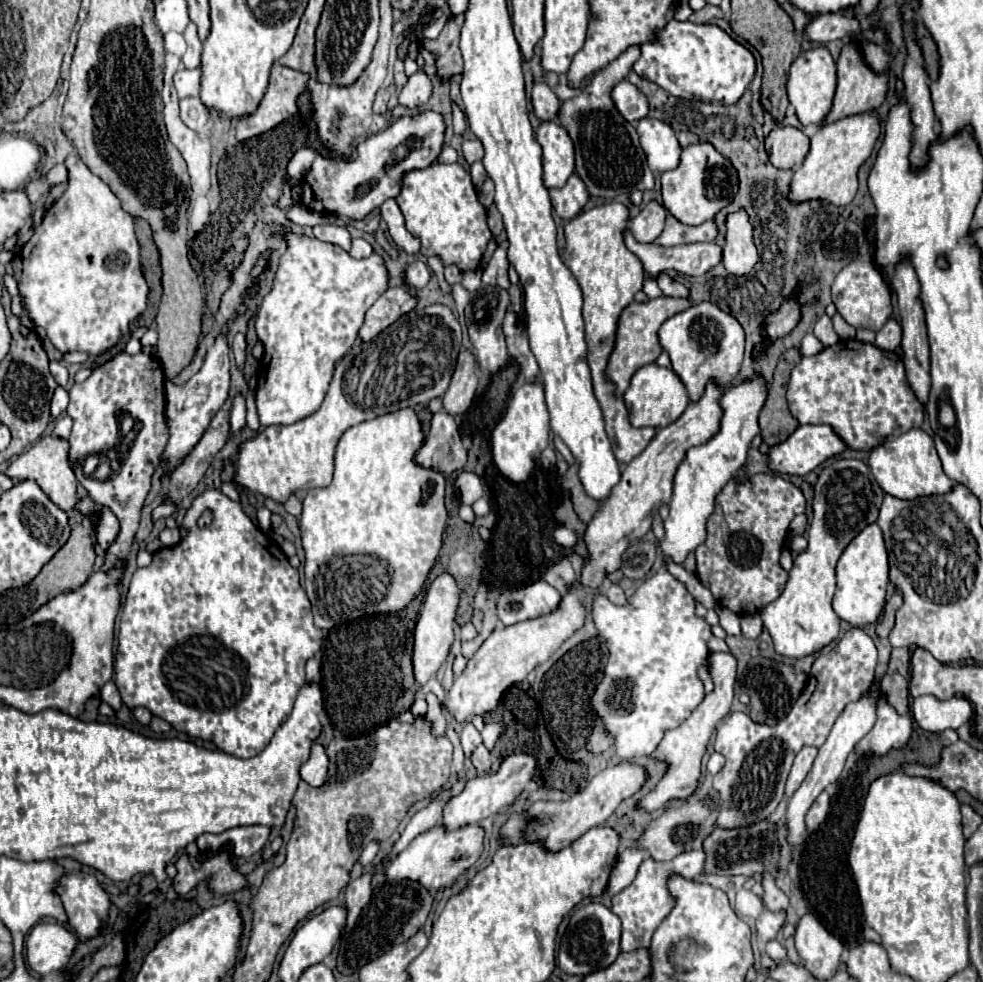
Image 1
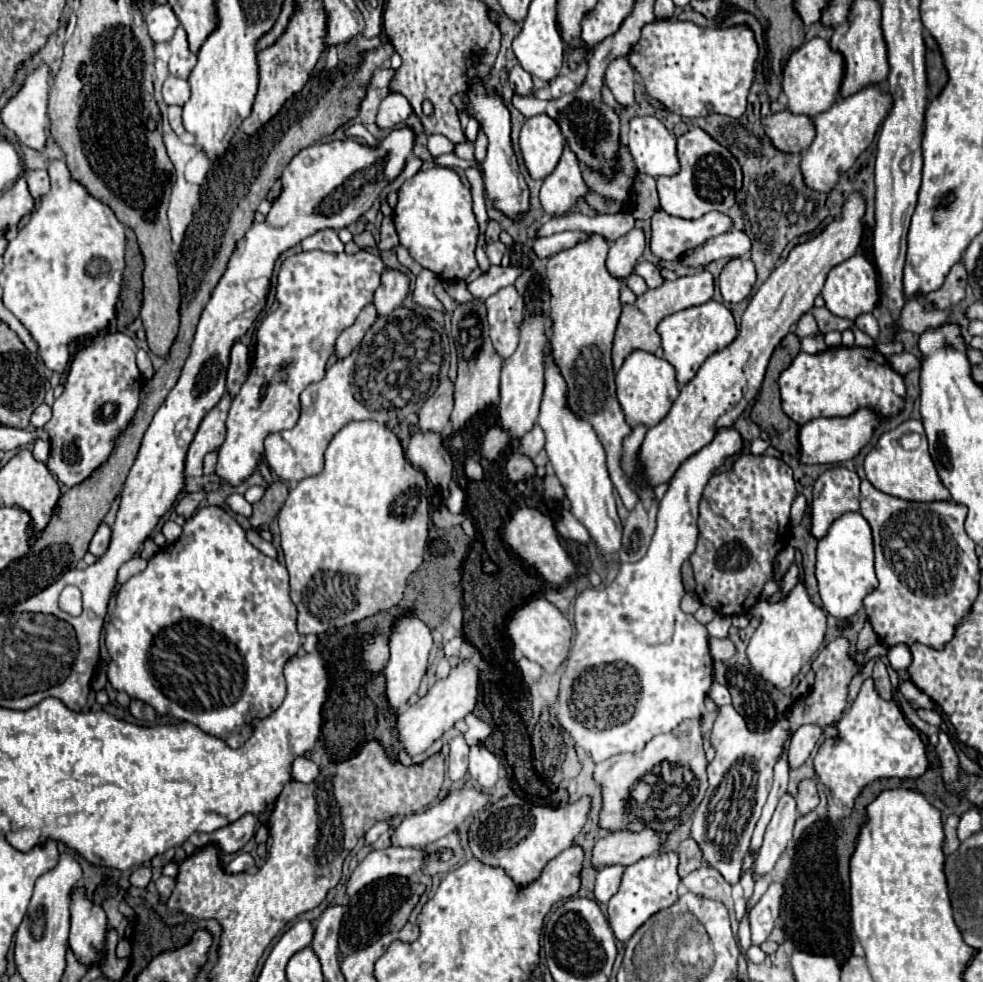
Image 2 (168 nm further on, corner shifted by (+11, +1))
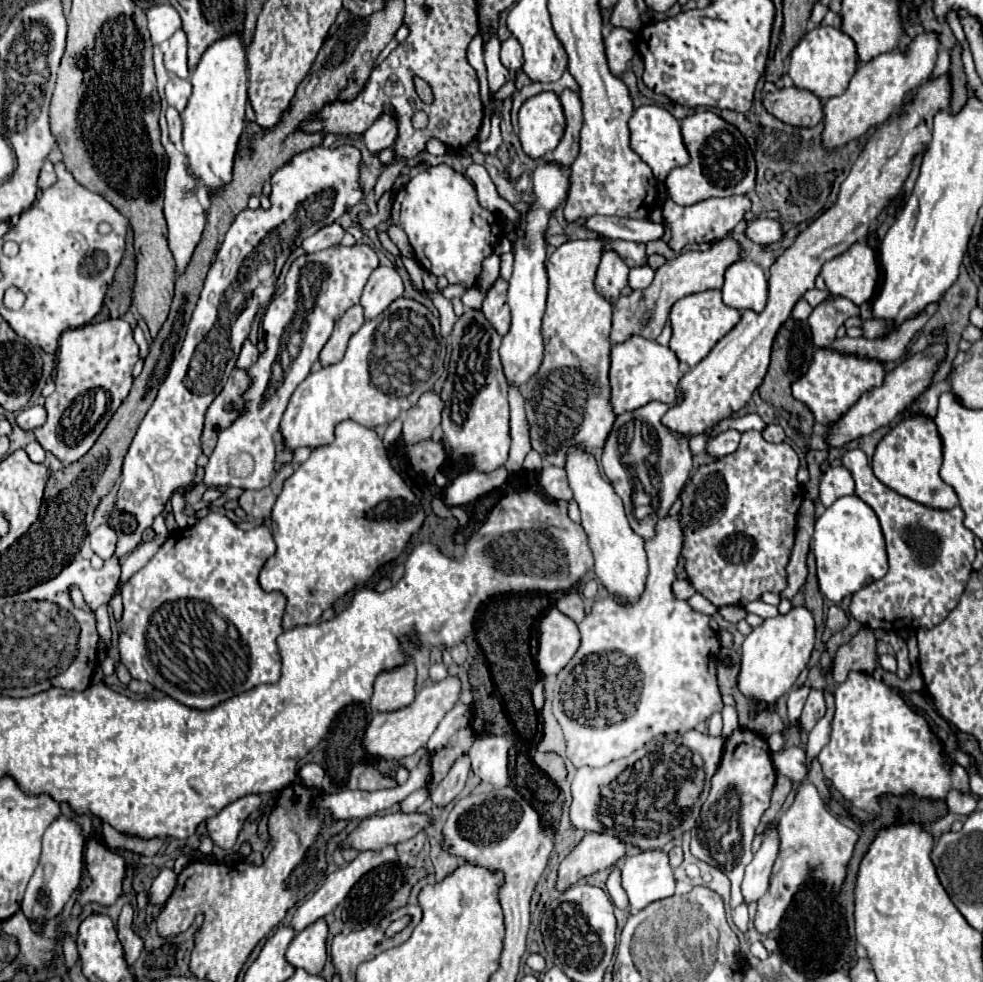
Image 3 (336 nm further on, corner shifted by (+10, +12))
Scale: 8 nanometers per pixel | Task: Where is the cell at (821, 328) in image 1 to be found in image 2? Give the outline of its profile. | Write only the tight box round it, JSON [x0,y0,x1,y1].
[796,312,818,338]

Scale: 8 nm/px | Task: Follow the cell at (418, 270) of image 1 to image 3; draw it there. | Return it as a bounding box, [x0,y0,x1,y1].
[361,267,403,319]

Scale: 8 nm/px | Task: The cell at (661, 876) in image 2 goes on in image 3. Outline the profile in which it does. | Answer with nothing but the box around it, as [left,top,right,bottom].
[621,849,675,913]

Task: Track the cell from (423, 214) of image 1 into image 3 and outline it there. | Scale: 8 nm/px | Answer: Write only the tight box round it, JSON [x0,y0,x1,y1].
[391,163,501,287]

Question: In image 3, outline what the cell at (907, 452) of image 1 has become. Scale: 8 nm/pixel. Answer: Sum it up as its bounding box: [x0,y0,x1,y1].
[871,415,959,509]

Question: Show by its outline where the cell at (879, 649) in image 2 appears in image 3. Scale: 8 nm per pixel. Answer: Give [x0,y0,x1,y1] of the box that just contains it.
[799,689,827,733]

